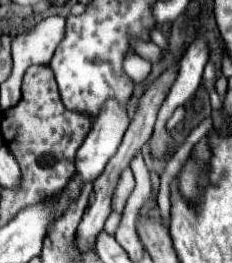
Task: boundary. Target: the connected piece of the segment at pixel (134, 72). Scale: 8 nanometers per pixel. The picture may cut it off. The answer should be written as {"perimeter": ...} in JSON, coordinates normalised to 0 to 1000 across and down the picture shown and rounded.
{"perimeter":[[[547,194],[539,224],[530,224],[530,270],[573,308],[625,308],[651,270],[651,240],[634,224],[616,224],[608,209],[591,209],[582,194]]]}

